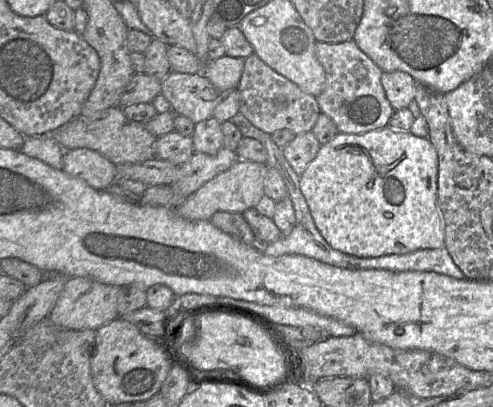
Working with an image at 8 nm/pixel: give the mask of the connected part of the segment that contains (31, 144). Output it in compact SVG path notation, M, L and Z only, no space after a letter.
M51 134L25 137L20 151L29 157L42 161L54 169L63 169L65 150L56 142Z

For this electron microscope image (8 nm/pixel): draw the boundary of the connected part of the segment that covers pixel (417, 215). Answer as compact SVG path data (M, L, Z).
M388 125L362 134L342 133L320 146L312 162L300 175L300 190L307 202L315 225L325 241L335 250L361 258L379 257L389 254L406 254L421 249L445 247L444 222L437 201L438 156L428 137L418 137L410 131L398 131Z

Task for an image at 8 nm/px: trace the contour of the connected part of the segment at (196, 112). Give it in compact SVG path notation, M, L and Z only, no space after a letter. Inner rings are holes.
M174 71L161 81L161 94L172 105L175 115L185 116L194 124L212 116L220 96L203 73Z

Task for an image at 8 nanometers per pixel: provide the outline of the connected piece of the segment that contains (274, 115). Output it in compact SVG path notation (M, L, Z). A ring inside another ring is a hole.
M255 53L244 59L244 67L237 86L239 112L255 127L272 134L287 129L294 135L311 131L321 113L316 97L302 91L290 80L275 72Z

